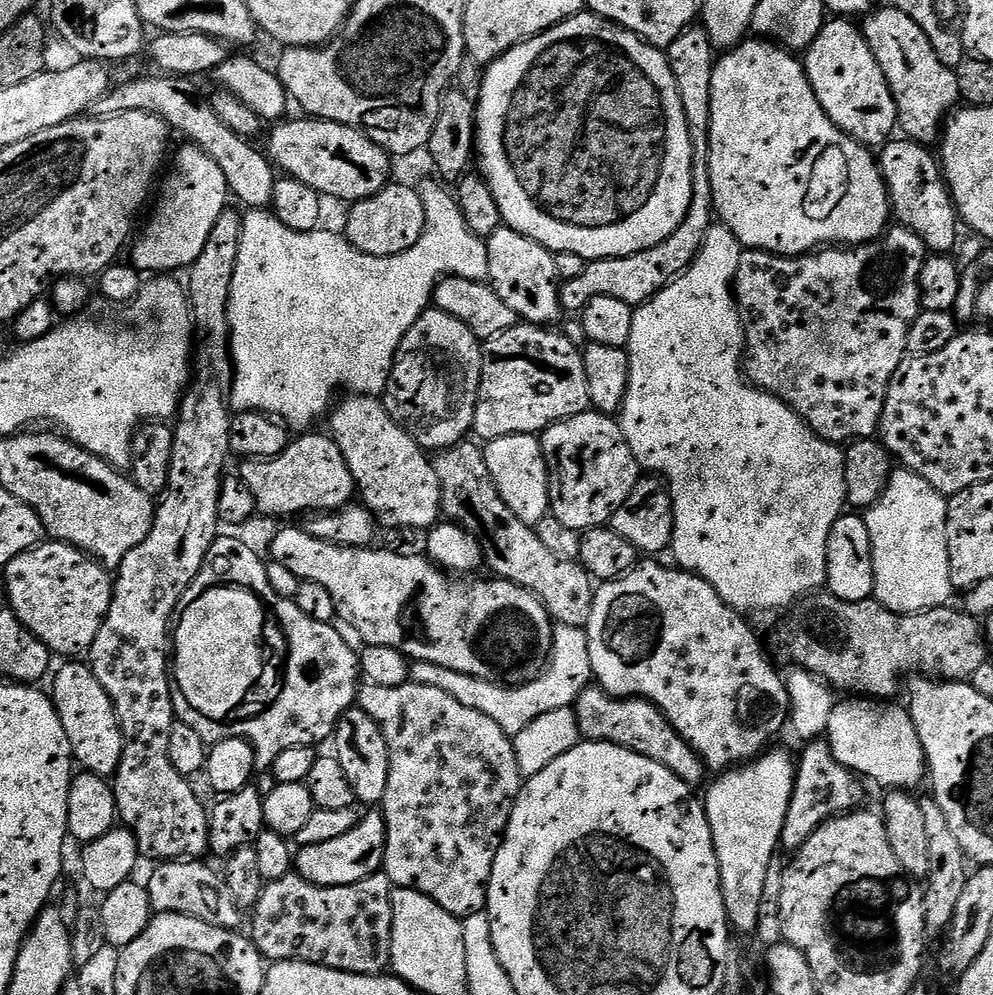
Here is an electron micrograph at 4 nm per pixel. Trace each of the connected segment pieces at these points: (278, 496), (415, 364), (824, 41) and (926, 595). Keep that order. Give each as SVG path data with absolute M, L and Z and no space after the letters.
M316 430L307 434L300 434L278 454L269 460L245 460L238 468L238 475L242 482L254 493L256 511L264 516L300 516L305 514L315 514L318 512L333 512L339 508L353 503L358 489L354 482L354 474L350 474L350 466L346 466L346 458L342 458L342 450L332 441L331 435L319 436Z
M430 306L406 330L382 397L384 409L425 450L452 448L472 432L482 378L482 342L454 314Z
M848 18L829 19L825 23L824 29L818 34L818 38L814 38L812 45L803 53L802 63L810 86L818 98L822 110L826 110L830 122L834 122L834 126L838 126L859 144L876 150L893 139L894 133L897 131L896 107L894 98L890 94L890 86L886 82L886 74L882 74L882 66L878 66L878 58L874 58L863 31L857 25L855 28L852 24L855 23Z
M896 470L884 493L863 517L872 543L875 599L892 612L925 612L945 607L954 595L946 538L946 497L917 472Z

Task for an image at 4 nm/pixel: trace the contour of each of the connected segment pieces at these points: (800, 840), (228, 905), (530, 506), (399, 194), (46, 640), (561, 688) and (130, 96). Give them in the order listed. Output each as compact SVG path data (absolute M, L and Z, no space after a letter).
M827 739L809 740L801 748L804 749L800 752L800 760L798 756L795 761L794 790L790 798L790 806L786 810L786 822L782 822L780 835L780 848L788 851L788 854L795 854L807 842L810 834L814 834L818 826L822 826L833 816L859 809L860 799L864 796L863 790L860 789L861 777L846 766L842 766L838 758L834 758Z
M165 860L157 863L156 868L146 879L148 897L152 903L153 913L173 912L198 918L210 926L239 929L242 913L234 906L230 895L230 886L219 871L215 872L210 865L200 860Z
M519 432L502 438L494 438L483 445L486 466L490 469L490 478L502 494L502 502L510 506L514 518L535 525L549 515L550 494L548 493L548 463L540 445L540 436Z
M389 182L369 200L358 200L348 212L346 239L358 250L371 256L393 256L402 254L422 238L426 226L425 197L419 196L416 188Z
M45 542L3 565L2 578L8 587L7 607L18 614L22 626L26 626L34 638L43 642L57 657L64 656L60 658L80 658L87 653L94 638L98 638L98 630L102 630L106 610L110 610L114 576L109 569L74 546Z
M560 626L553 631L550 663L540 677L529 684L495 684L470 674L458 674L458 670L446 670L446 666L437 664L431 665L430 672L433 686L438 690L446 690L450 698L458 698L462 706L470 706L470 710L478 710L478 714L494 718L494 722L498 722L498 726L502 726L502 730L510 737L522 733L530 722L542 714L573 707L593 679L587 631L574 626Z
M155 74L156 76L136 76L133 80L124 80L108 89L108 92L96 103L95 111L101 116L113 116L130 110L142 110L154 114L167 122L173 133L181 132L185 141L201 148L214 162L222 174L226 174L229 193L236 196L248 210L264 210L271 205L274 186L278 179L277 169L263 151L255 148L251 139L234 134L214 110L211 99L196 89L197 81L192 78Z

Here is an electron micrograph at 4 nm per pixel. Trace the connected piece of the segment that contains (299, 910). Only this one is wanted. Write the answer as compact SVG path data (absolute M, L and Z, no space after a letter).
M382 870L376 872L370 878L362 878L362 882L354 882L350 886L318 886L311 884L298 875L287 876L286 878L278 878L277 880L267 881L264 885L264 893L262 898L258 898L256 907L251 913L252 932L250 931L250 939L256 945L257 950L263 954L265 961L279 962L282 960L301 960L302 962L310 962L318 966L326 966L334 970L342 970L350 974L362 974L363 976L381 975L392 963L392 893L394 886L390 882L390 878Z

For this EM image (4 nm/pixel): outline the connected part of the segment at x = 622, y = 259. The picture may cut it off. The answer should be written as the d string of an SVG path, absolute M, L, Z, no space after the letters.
M702 26L687 28L674 42L666 49L666 55L670 62L670 70L674 74L674 82L678 82L678 98L682 98L682 114L686 114L686 126L690 130L690 146L692 147L692 201L688 207L688 213L683 222L658 246L650 250L642 250L638 254L629 256L611 256L601 260L589 260L585 263L582 274L578 278L570 278L560 284L560 307L565 313L579 314L584 307L594 298L618 298L622 302L633 306L646 303L654 299L663 288L676 280L694 262L710 226L714 222L714 209L712 207L712 183L710 182L710 78L714 78L714 66L718 59L717 49L712 47L710 38Z

